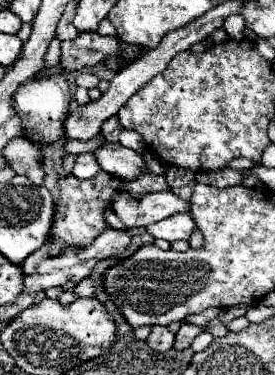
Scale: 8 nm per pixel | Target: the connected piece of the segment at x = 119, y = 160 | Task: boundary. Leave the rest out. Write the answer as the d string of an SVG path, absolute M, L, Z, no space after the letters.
M102 142L94 150L94 158L104 172L116 174L118 178L136 178L138 174L146 172L142 156L130 148L120 146L120 144Z

